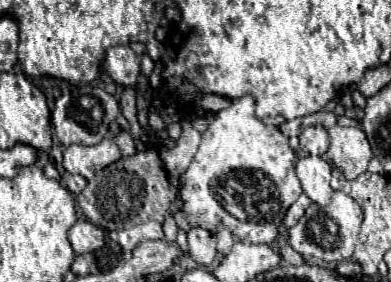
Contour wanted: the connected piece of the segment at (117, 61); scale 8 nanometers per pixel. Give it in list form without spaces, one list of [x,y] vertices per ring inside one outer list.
[[[114,46],[106,50],[102,70],[110,74],[118,86],[136,86],[140,78],[140,60],[130,46]]]

